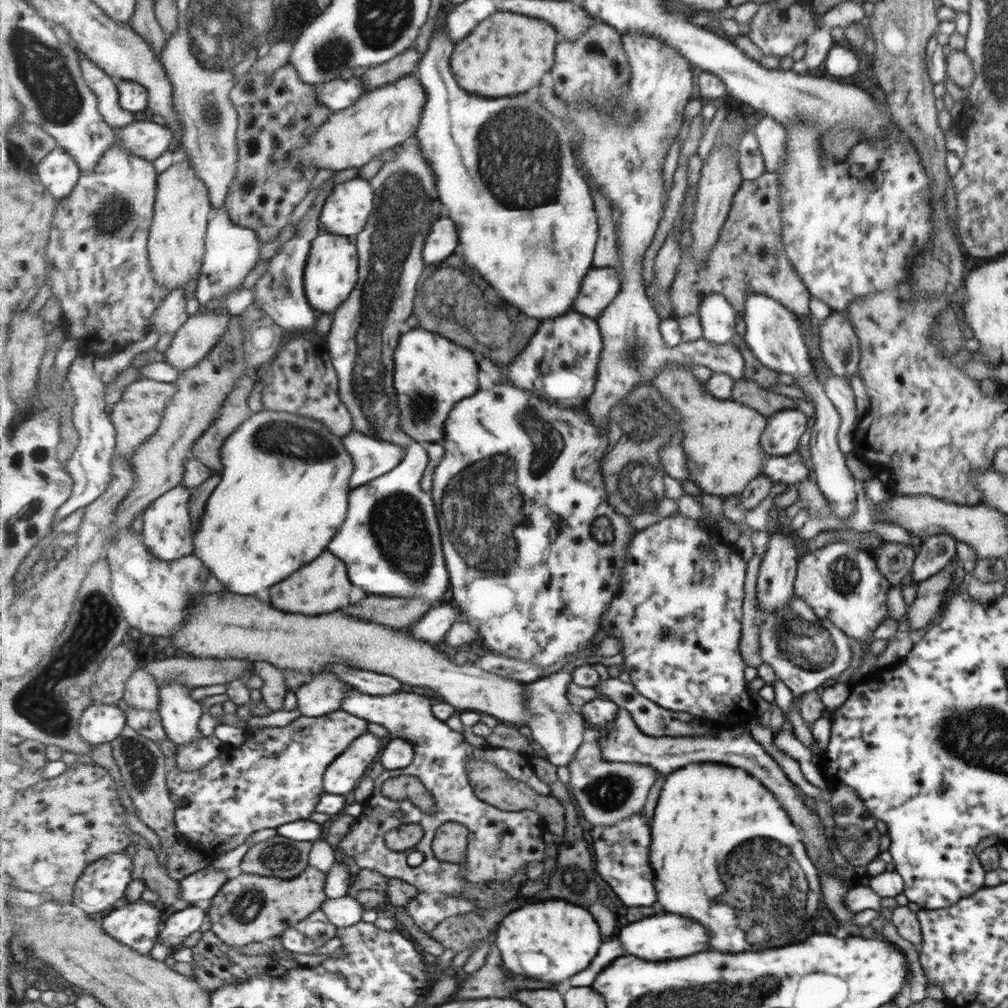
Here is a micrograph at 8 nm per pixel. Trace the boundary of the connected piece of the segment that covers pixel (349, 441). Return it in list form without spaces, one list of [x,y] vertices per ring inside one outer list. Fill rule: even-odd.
[[[354,430],[343,440],[355,462],[355,473],[351,482],[353,488],[363,486],[393,471],[405,456],[401,446],[367,436],[363,432]]]

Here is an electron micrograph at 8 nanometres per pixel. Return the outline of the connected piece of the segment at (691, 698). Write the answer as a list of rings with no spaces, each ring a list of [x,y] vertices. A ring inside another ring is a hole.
[[[677,511],[676,515],[637,532],[629,547],[620,594],[604,614],[600,630],[606,629],[607,637],[622,640],[623,666],[645,698],[665,710],[701,716],[713,724],[741,725],[743,714],[753,713],[755,708],[744,680],[744,660],[737,652],[745,562],[727,546],[707,538],[709,534],[701,532],[697,522],[698,519],[684,517]]]

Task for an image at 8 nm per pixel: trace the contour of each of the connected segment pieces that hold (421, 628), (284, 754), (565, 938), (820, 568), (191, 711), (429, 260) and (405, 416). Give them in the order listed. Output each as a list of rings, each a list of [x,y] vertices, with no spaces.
[[[451,600],[446,601],[444,604],[429,609],[425,616],[405,627],[405,629],[417,640],[437,644],[437,642],[444,640],[454,624],[462,619],[461,617],[457,618],[457,612],[460,614],[457,605],[451,604]]]
[[[343,710],[317,718],[297,717],[284,727],[265,727],[253,734],[240,747],[233,748],[227,758],[217,756],[201,770],[180,770],[172,766],[166,774],[172,799],[176,801],[176,824],[189,843],[213,858],[227,854],[241,846],[255,832],[279,828],[289,822],[309,820],[326,793],[324,776],[328,768],[344,754],[355,740],[368,732],[370,722]]]
[[[545,900],[510,912],[499,924],[496,944],[505,956],[505,966],[515,974],[561,984],[593,962],[603,938],[589,910],[565,900]]]
[[[836,542],[817,548],[809,554],[803,553],[802,557],[797,560],[797,576],[793,588],[793,595],[808,604],[815,615],[821,619],[827,619],[841,632],[859,640],[861,646],[865,643],[869,644],[873,640],[872,632],[880,626],[887,614],[885,612],[885,594],[889,590],[889,582],[877,572],[873,558],[869,554],[865,554],[865,550],[855,550],[855,547],[849,543]]]
[[[170,682],[160,687],[161,704],[158,710],[168,737],[176,745],[198,741],[202,735],[199,718],[205,712],[202,703],[191,698],[191,687]]]
[[[443,215],[433,226],[424,248],[424,259],[427,267],[440,263],[458,252],[460,232],[456,220]]]
[[[416,327],[401,337],[394,359],[394,384],[401,404],[401,430],[415,441],[441,442],[449,412],[459,400],[469,398],[479,390],[479,364],[473,352],[442,334]]]

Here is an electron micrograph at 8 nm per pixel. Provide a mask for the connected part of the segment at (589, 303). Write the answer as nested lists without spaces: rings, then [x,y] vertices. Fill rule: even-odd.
[[[612,267],[593,268],[584,278],[580,295],[574,304],[575,311],[597,320],[620,293],[622,282]]]

